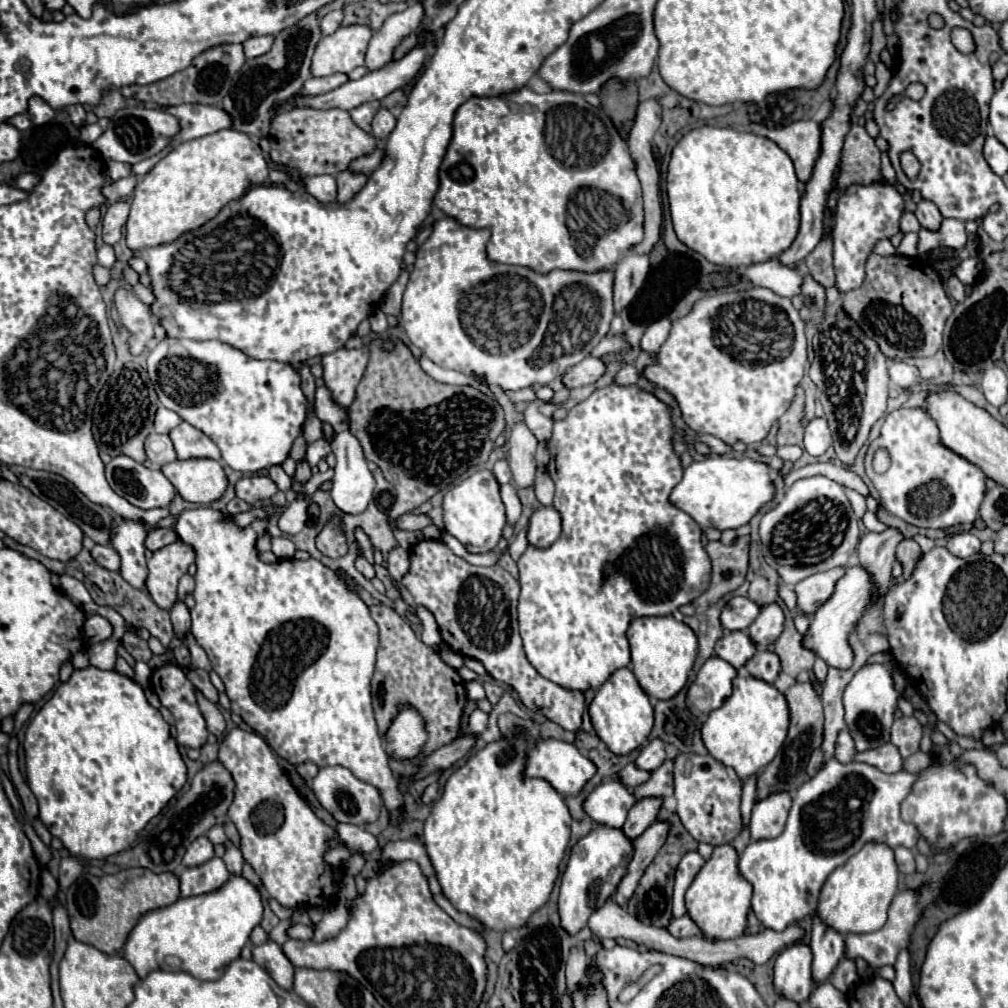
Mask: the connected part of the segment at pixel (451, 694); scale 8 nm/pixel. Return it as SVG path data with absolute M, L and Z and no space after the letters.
M374 605L370 607L370 613L380 627L378 663L372 677L372 705L380 735L386 735L386 727L390 727L390 719L398 715L398 707L402 707L402 703L410 703L410 707L414 707L422 715L422 719L426 719L426 747L422 747L418 759L402 761L412 771L412 767L418 765L422 757L452 743L458 737L460 717L468 701L464 681L454 667L442 661L440 653L434 647L422 643L422 639L414 635L410 623L392 607Z

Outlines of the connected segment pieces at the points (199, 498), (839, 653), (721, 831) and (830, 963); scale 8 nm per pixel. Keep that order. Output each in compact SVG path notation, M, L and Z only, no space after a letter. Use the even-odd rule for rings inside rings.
M212 459L172 461L162 467L162 473L172 481L178 495L200 505L218 501L228 487L224 467Z
M848 567L846 575L836 583L834 595L812 615L810 633L804 635L806 647L810 647L818 657L822 657L830 667L848 669L852 665L852 649L848 645L848 633L870 605L870 577L862 567Z
M678 753L674 763L674 797L678 801L676 815L686 831L700 843L724 845L730 843L742 831L740 815L742 781L732 767L722 765L712 755Z
M814 917L814 929L812 929L812 941L810 941L810 949L812 949L812 957L814 957L812 959L814 983L828 981L834 967L846 953L844 941L846 939L838 931L826 927L818 917Z

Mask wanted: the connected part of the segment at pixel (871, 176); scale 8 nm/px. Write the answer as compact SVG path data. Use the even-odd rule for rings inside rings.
M858 123L850 125L850 131L842 149L842 169L840 169L838 189L830 193L828 207L834 211L838 195L852 183L870 185L880 179L880 149L866 129Z

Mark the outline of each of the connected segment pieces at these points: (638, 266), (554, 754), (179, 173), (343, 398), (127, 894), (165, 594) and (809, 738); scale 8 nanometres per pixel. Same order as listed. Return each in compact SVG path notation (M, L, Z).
M630 251L624 259L618 261L614 269L614 313L620 313L627 309L634 297L638 295L640 287L646 281L646 275L650 271L648 255L638 255Z
M548 739L548 741L538 741L530 753L528 753L528 763L526 763L526 775L530 777L542 777L546 779L562 797L566 795L578 795L584 785L596 775L596 765L584 757L576 745L566 743L566 741L556 741L556 739Z
M220 129L216 133L204 135L200 139L192 139L186 143L176 145L164 159L160 159L154 169L138 181L132 197L132 207L126 223L126 241L130 249L144 249L154 247L160 243L170 243L178 239L182 233L190 229L198 229L206 221L210 221L218 211L234 201L240 199L250 187L262 185L268 181L268 163L258 143L254 143L248 135L242 135L234 129Z
M368 347L360 349L338 349L322 357L324 381L332 391L332 397L342 407L348 407L354 401L356 387L364 375L368 363Z
M126 869L118 875L94 877L84 873L66 891L66 911L70 917L72 933L78 941L88 943L108 955L118 953L138 919L158 907L172 905L180 897L180 881L174 873L152 873L146 869Z
M184 541L166 545L150 557L144 587L160 609L166 611L174 605L178 581L194 561L196 561L194 547L190 547L190 543Z
M796 681L790 689L786 689L784 695L790 707L790 731L784 747L758 777L758 799L764 799L774 791L788 791L790 795L794 795L794 791L806 781L806 763L810 753L816 747L820 747L824 739L824 711L822 711L820 695L816 693L814 685L810 681L806 683Z

